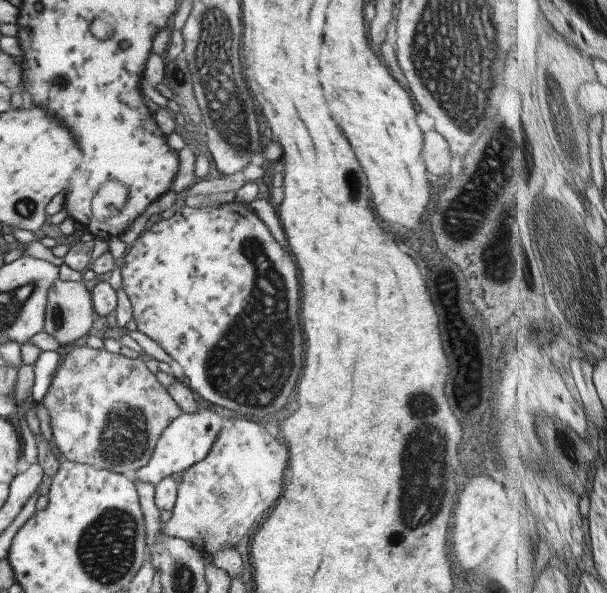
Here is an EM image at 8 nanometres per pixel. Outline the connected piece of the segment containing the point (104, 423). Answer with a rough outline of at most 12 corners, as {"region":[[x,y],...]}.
{"region":[[72,348],[41,404],[64,460],[123,475],[182,413],[139,358]]}

